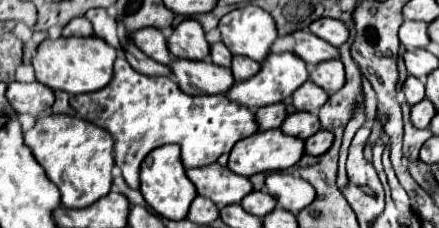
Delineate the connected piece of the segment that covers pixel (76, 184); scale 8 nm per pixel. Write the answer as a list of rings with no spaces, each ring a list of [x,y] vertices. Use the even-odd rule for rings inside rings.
[[[50,114],[36,120],[34,128],[24,134],[24,142],[30,146],[36,162],[46,170],[48,180],[58,186],[66,208],[86,208],[110,192],[114,138],[108,130],[96,128],[92,122],[76,116]]]

